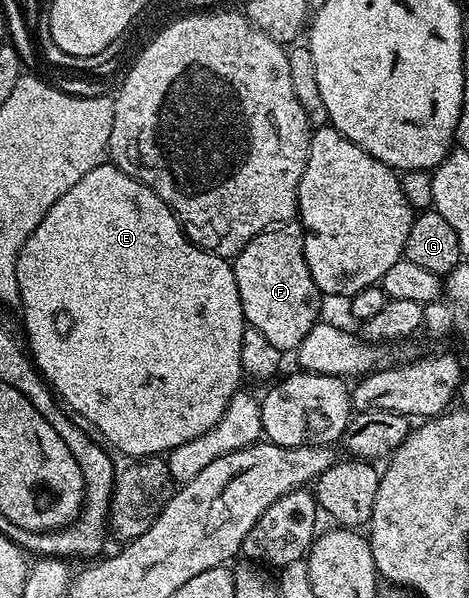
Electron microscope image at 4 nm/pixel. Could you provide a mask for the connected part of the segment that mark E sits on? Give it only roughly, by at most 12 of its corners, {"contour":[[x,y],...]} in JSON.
{"contour":[[105,161],[16,262],[36,370],[122,453],[245,378],[231,262]]}

